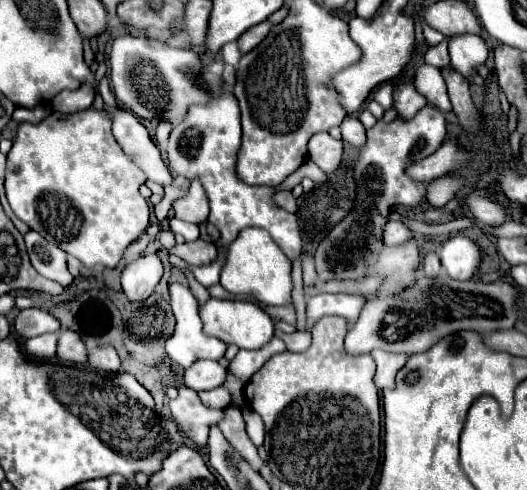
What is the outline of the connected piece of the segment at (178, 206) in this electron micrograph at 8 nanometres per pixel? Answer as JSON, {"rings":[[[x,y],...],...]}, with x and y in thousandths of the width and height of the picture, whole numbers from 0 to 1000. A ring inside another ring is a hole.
{"rings":[[[378,365],[362,369],[359,394],[351,402],[336,406],[328,414],[328,427],[332,427],[332,443],[343,447],[343,451],[359,451],[359,455],[370,455],[370,459],[393,451],[397,410],[393,410],[393,398],[389,398]]]}

